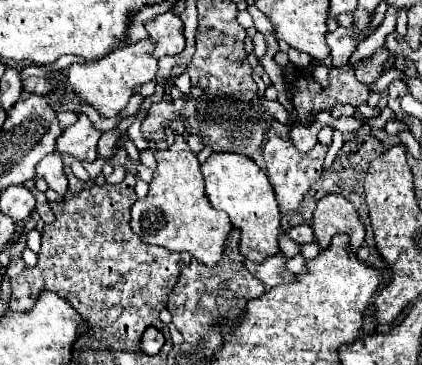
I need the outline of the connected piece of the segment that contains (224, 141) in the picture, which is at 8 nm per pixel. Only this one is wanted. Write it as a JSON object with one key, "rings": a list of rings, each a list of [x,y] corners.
{"rings":[[[164,93],[164,101],[154,103],[148,109],[146,119],[142,121],[142,135],[148,141],[159,142],[166,139],[164,129],[170,121],[182,121],[190,135],[198,135],[202,145],[212,147],[214,151],[240,153],[250,159],[256,159],[264,147],[266,131],[270,125],[270,117],[260,111],[260,99],[252,97],[252,101],[230,99],[230,97],[204,97],[198,101],[192,95],[182,95],[180,99],[172,99],[170,93]]]}

